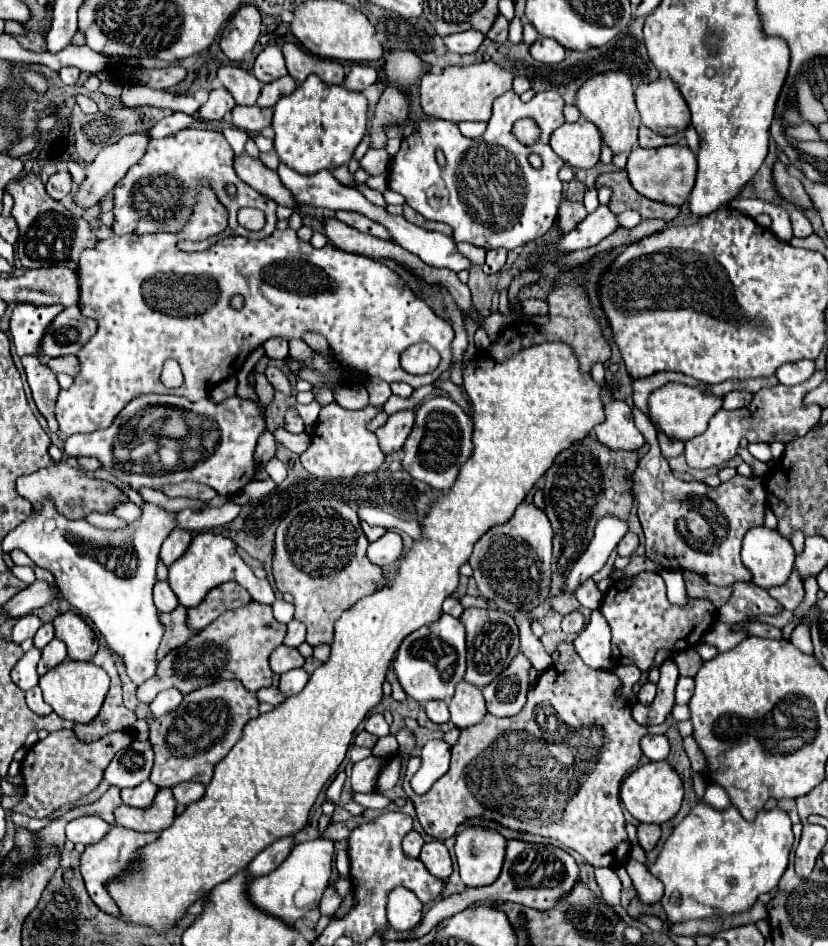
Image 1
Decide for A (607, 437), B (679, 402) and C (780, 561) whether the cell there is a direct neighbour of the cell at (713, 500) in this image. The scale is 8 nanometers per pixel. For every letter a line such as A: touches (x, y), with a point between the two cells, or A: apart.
A: touches (636, 426)
B: touches (652, 422)
C: touches (741, 549)

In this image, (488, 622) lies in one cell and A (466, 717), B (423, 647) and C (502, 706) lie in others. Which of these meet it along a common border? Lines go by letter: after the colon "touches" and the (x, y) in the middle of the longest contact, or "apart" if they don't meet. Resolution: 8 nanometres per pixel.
A: touches (472, 683)
B: touches (465, 646)
C: touches (501, 671)

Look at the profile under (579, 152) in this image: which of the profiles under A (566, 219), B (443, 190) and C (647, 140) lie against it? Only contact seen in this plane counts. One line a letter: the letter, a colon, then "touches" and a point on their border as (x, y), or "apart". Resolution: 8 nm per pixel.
A: apart
B: touches (552, 148)
C: apart

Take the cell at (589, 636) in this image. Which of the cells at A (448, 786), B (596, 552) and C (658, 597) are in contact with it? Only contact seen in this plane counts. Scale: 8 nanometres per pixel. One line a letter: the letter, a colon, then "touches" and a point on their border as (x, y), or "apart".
A: touches (584, 662)
B: apart
C: touches (610, 634)

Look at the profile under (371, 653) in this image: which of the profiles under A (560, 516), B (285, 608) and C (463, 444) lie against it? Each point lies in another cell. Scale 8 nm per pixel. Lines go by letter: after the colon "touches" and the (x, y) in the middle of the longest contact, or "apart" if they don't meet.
A: touches (560, 453)
B: apart
C: touches (468, 456)

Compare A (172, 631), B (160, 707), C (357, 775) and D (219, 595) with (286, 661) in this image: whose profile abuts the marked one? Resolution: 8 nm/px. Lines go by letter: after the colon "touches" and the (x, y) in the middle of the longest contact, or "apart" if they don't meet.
A: apart
B: apart
C: apart
D: apart

